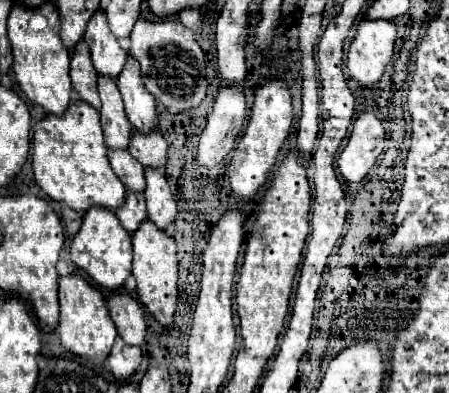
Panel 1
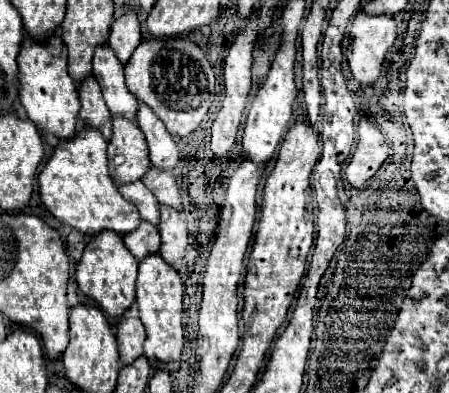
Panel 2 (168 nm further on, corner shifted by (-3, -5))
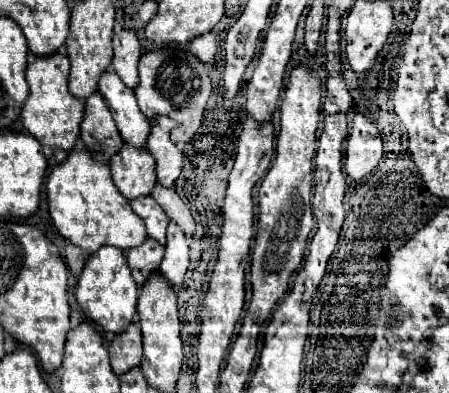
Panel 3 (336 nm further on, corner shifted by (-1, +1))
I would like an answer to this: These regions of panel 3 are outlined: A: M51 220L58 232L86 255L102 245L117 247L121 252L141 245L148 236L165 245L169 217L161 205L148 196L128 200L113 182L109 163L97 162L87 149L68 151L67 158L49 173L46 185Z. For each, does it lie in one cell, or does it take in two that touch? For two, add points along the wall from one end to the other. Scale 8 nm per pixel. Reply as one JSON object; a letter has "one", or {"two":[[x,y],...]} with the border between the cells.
{"A":{"two":[[130,200],[131,209],[144,223],[148,235]]}}

